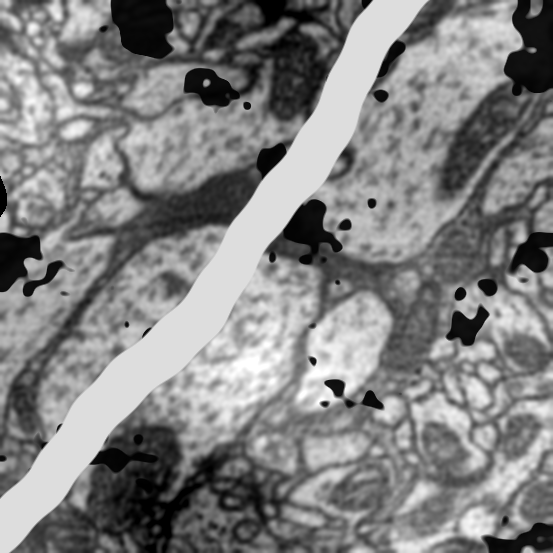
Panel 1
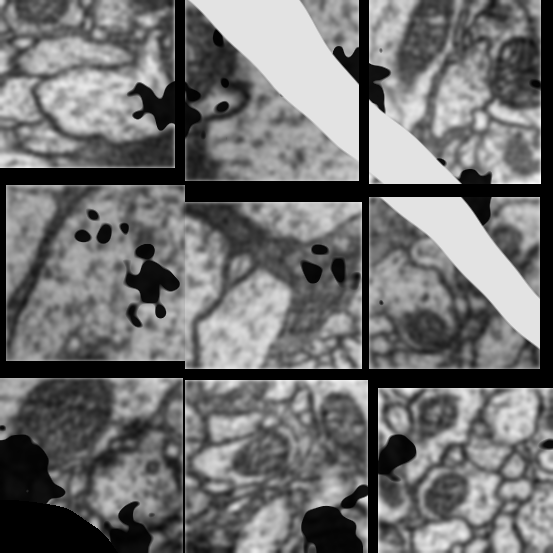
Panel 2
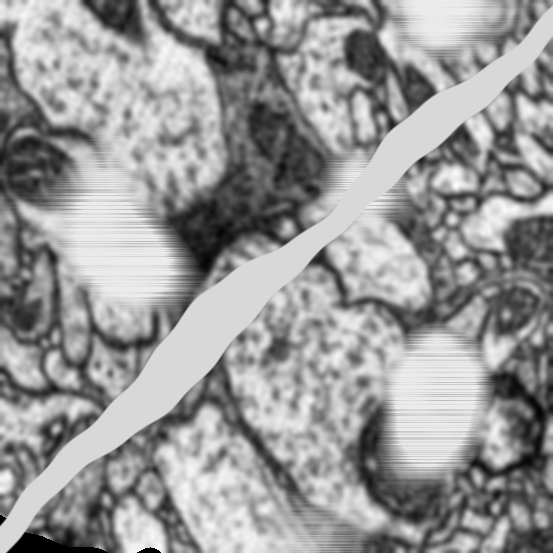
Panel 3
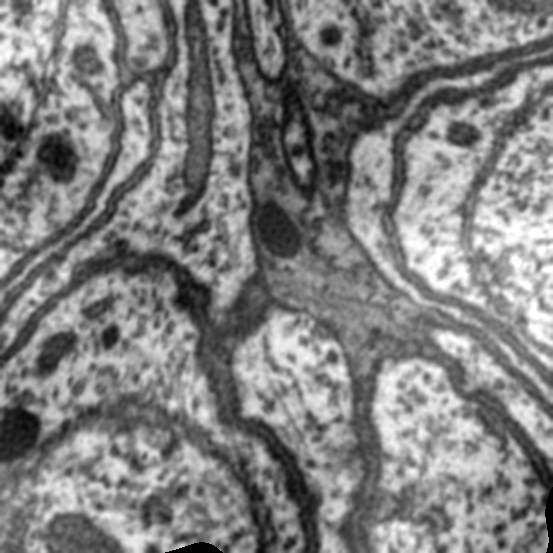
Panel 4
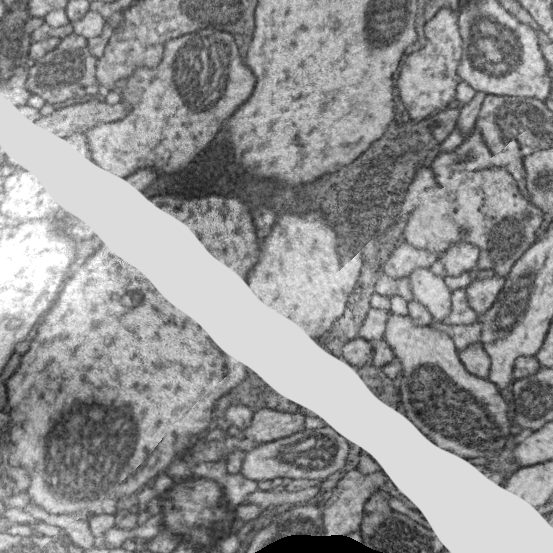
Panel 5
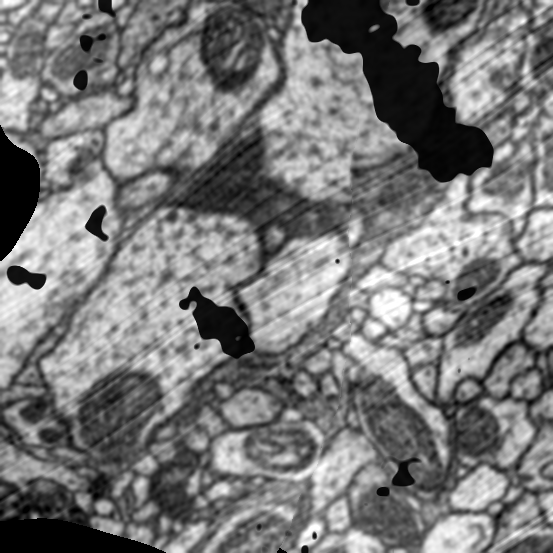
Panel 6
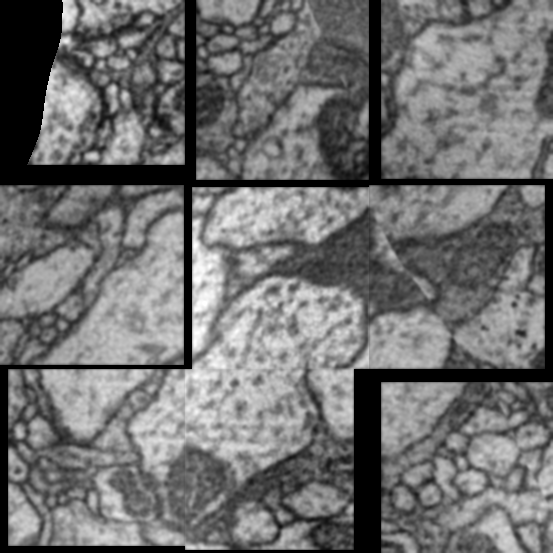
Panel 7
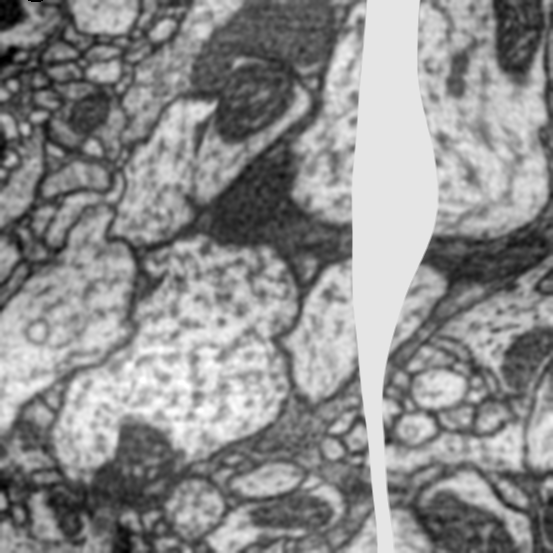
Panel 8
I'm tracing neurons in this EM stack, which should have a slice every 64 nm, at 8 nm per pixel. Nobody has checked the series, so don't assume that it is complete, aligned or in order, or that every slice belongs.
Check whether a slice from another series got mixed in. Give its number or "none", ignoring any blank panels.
4

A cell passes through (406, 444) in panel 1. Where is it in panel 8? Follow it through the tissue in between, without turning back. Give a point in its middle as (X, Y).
(361, 437)

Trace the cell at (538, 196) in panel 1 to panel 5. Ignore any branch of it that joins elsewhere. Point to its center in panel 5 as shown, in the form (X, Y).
(464, 93)

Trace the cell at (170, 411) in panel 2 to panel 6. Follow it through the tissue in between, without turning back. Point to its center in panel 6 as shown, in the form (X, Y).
(223, 390)

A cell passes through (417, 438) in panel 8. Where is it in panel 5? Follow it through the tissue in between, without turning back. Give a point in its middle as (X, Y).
(420, 315)

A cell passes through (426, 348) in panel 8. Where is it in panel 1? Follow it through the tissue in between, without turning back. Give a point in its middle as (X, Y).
(444, 347)

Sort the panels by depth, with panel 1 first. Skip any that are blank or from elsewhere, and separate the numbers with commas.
1, 2, 3, 5, 6, 7, 8

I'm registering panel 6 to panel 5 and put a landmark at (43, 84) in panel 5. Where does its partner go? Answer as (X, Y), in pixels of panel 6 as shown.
(59, 74)

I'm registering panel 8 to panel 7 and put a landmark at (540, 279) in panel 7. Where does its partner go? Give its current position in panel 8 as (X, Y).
(552, 280)

